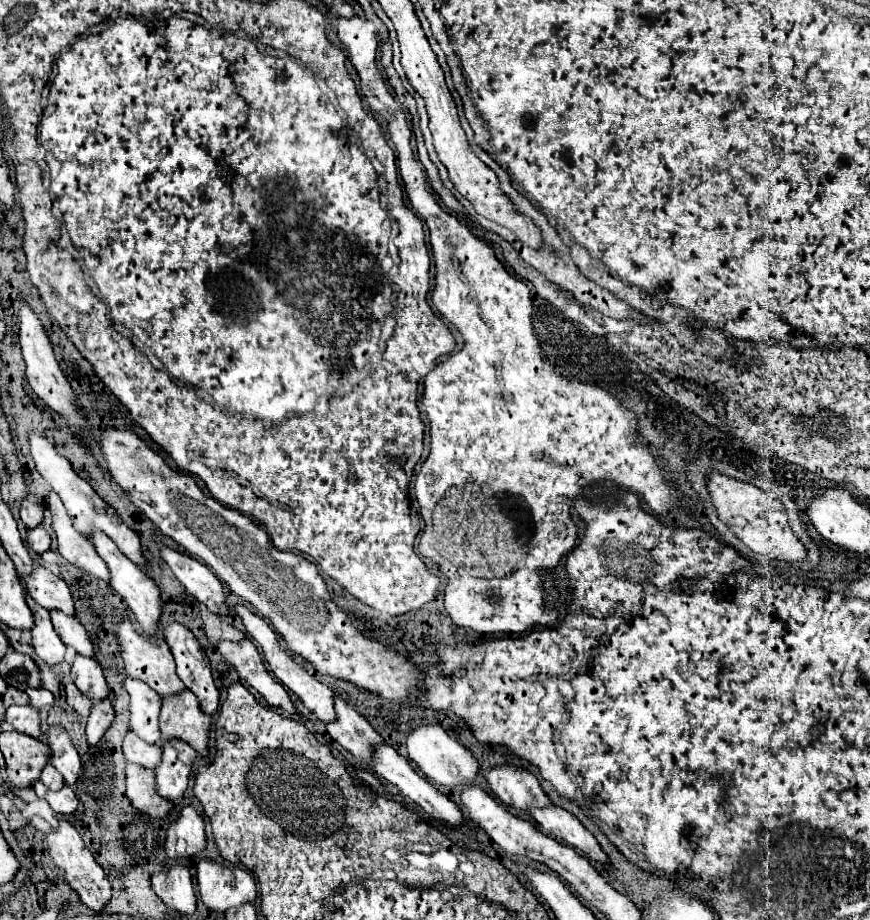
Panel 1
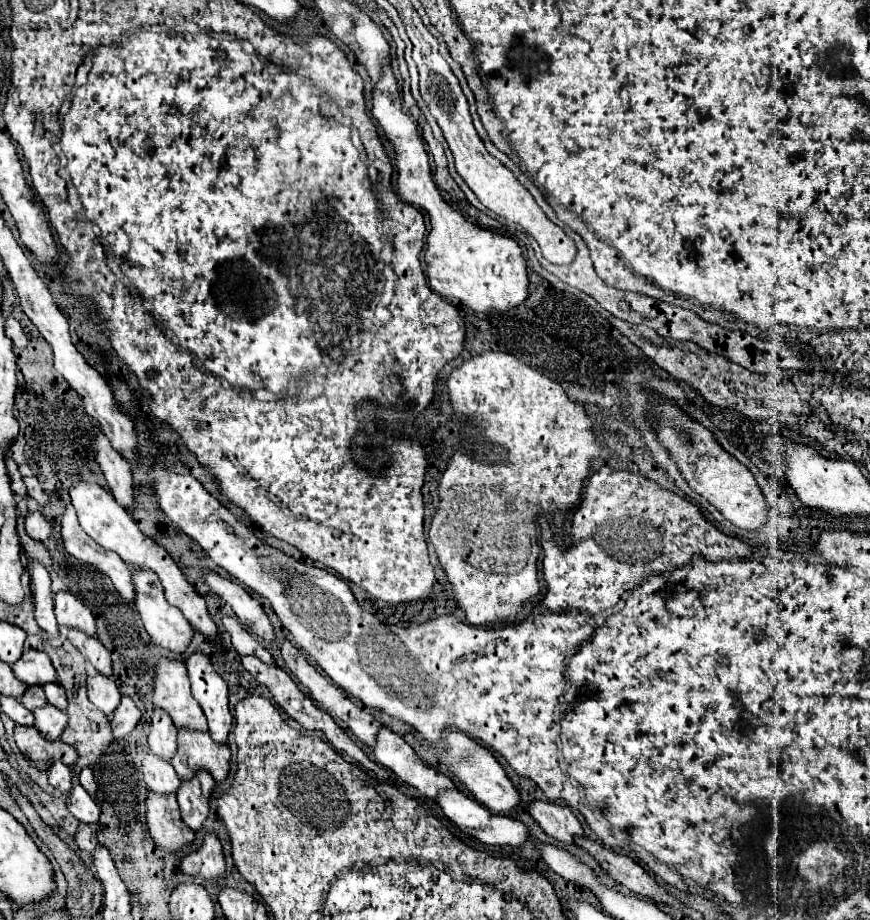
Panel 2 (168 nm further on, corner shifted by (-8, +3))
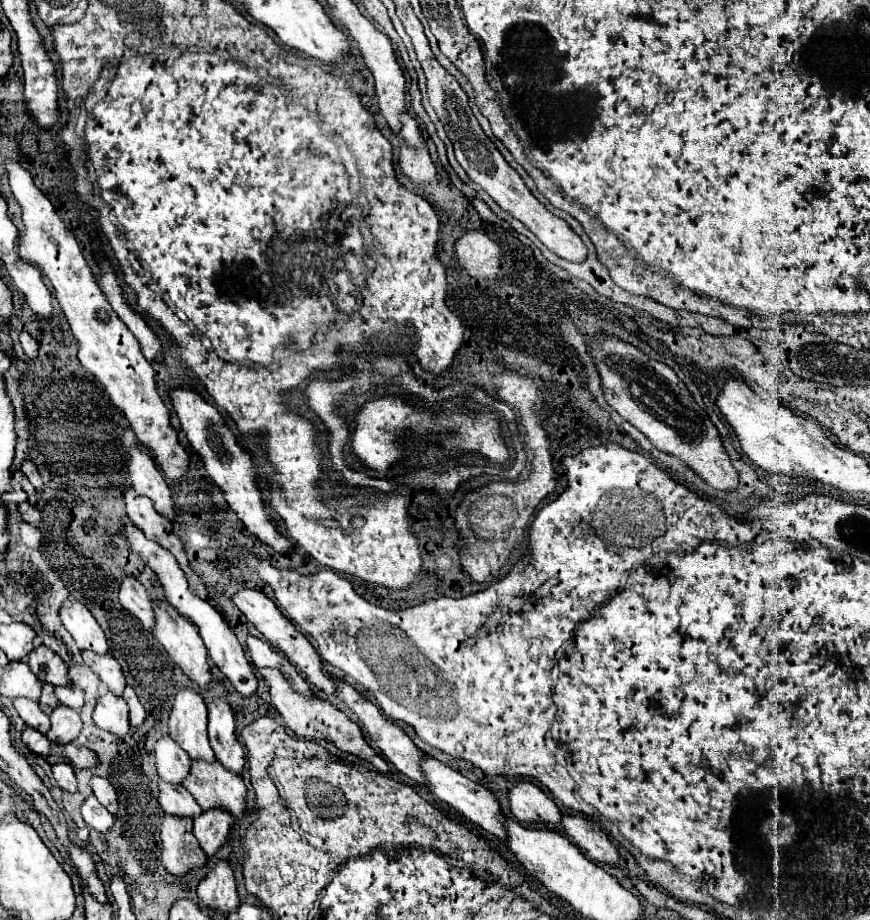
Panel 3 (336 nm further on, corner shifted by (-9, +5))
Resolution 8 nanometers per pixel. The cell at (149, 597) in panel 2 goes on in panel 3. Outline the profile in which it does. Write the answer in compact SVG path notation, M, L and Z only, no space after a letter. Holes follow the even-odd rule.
M154 600L154 614L156 614L156 626L154 626L152 634L164 646L164 650L174 660L174 664L180 666L182 672L194 684L198 684L202 690L210 688L210 684L212 684L212 672L210 672L210 664L208 664L208 650L206 650L206 646L204 646L204 642L202 642L202 638L198 634L198 628L188 618L180 616L168 602Z

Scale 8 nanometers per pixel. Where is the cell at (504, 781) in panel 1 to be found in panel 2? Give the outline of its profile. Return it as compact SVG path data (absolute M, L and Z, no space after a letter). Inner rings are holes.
M527 802L527 812L533 816L533 820L555 840L571 844L575 834L583 834L581 822L577 816L563 804L547 804L547 802Z

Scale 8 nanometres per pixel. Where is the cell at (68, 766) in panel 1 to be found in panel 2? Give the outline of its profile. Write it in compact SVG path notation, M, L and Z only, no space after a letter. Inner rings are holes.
M83 768L81 770L81 774L79 774L79 782L81 782L81 786L93 796L95 794L95 780L93 780L93 772L91 772L91 768Z

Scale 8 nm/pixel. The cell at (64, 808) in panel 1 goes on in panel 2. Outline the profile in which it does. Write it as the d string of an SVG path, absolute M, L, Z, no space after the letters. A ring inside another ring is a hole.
M75 784L69 792L67 798L67 810L79 820L79 822L87 822L93 824L99 818L99 808L93 802L93 798L87 794L87 790L79 784Z

